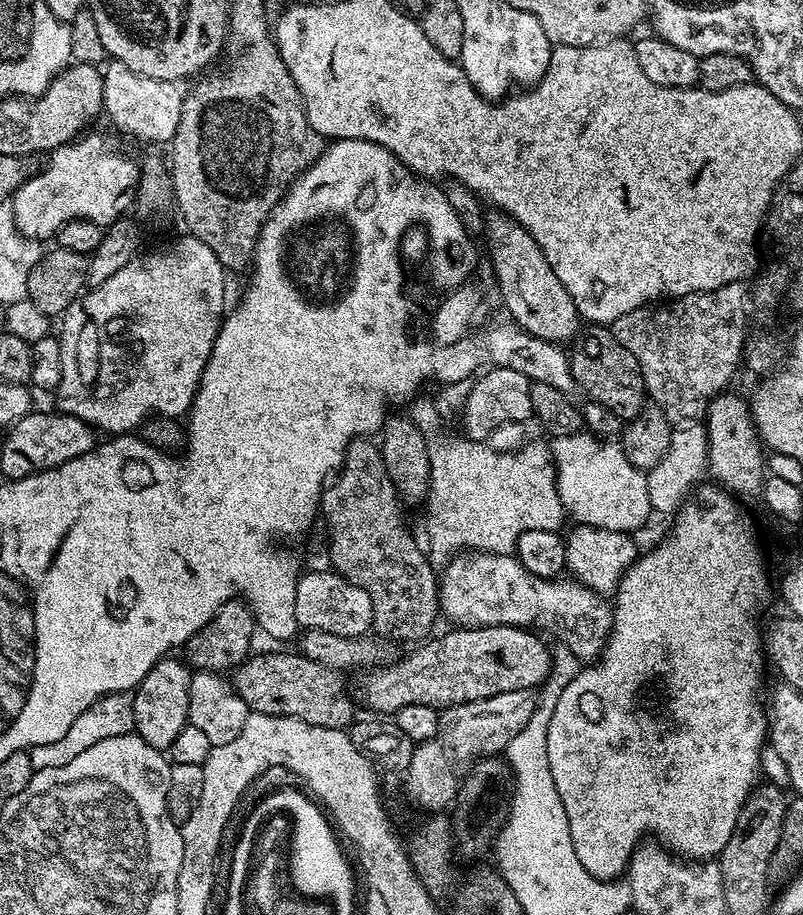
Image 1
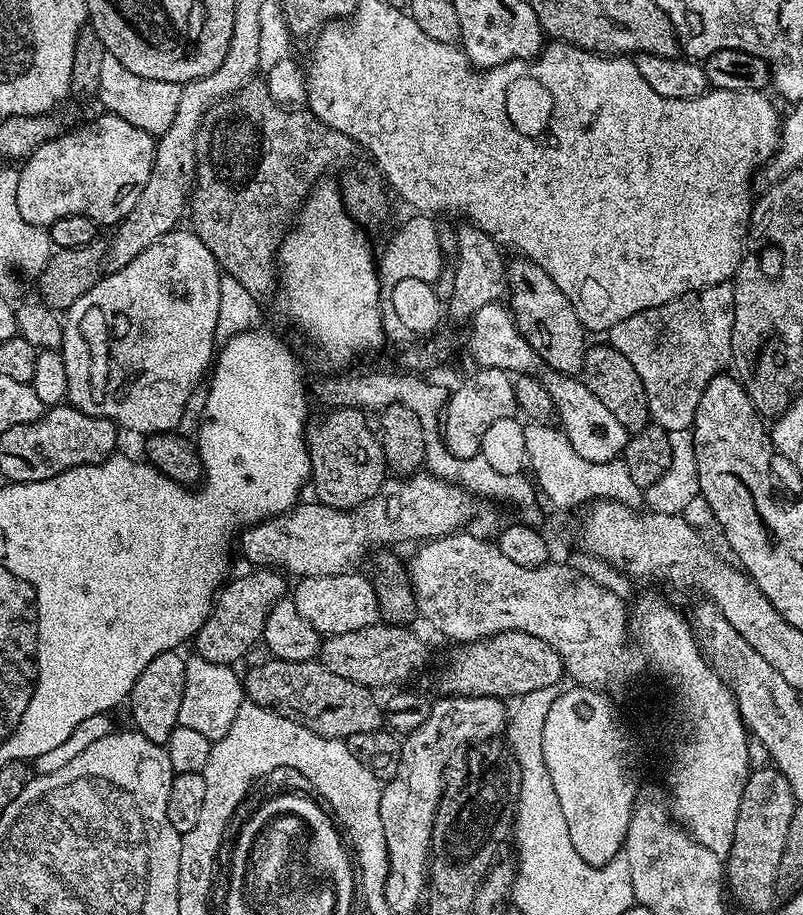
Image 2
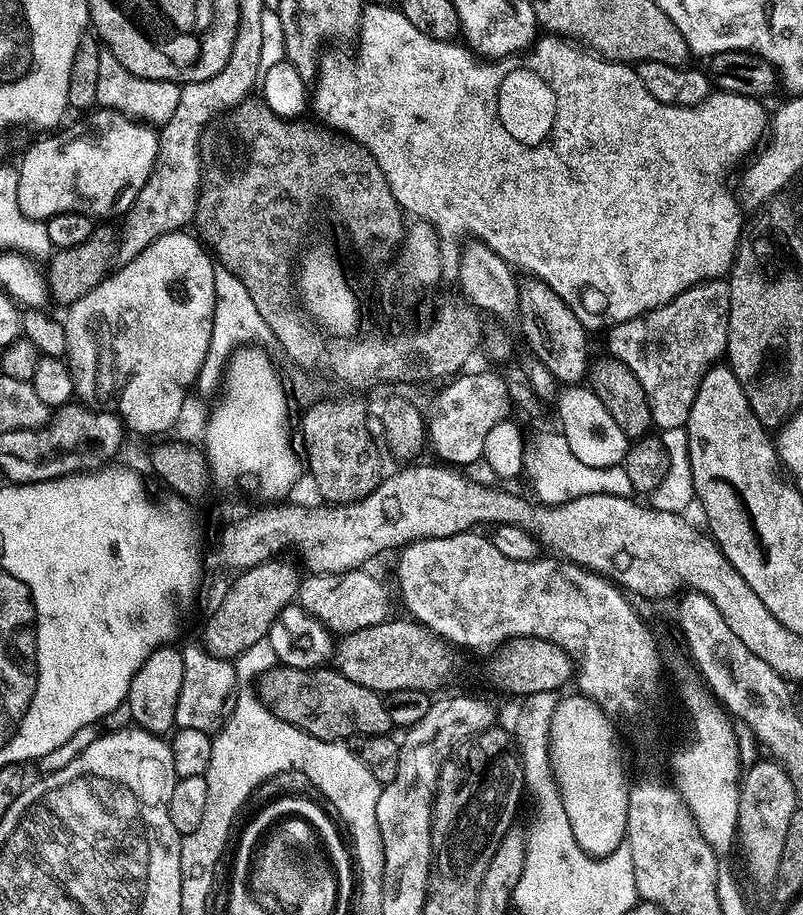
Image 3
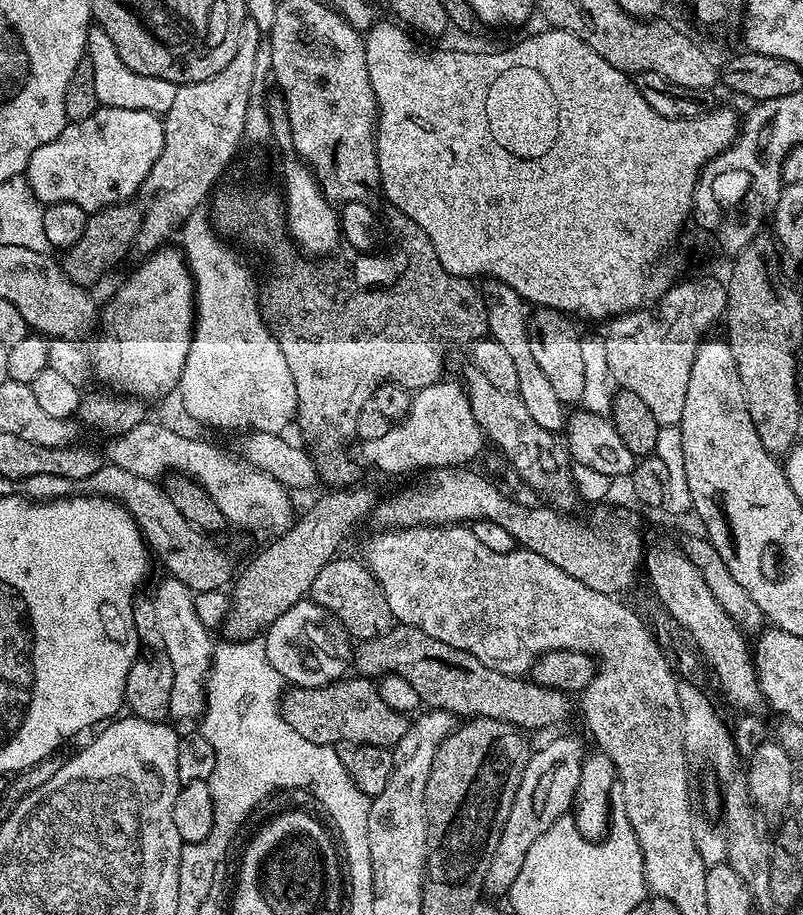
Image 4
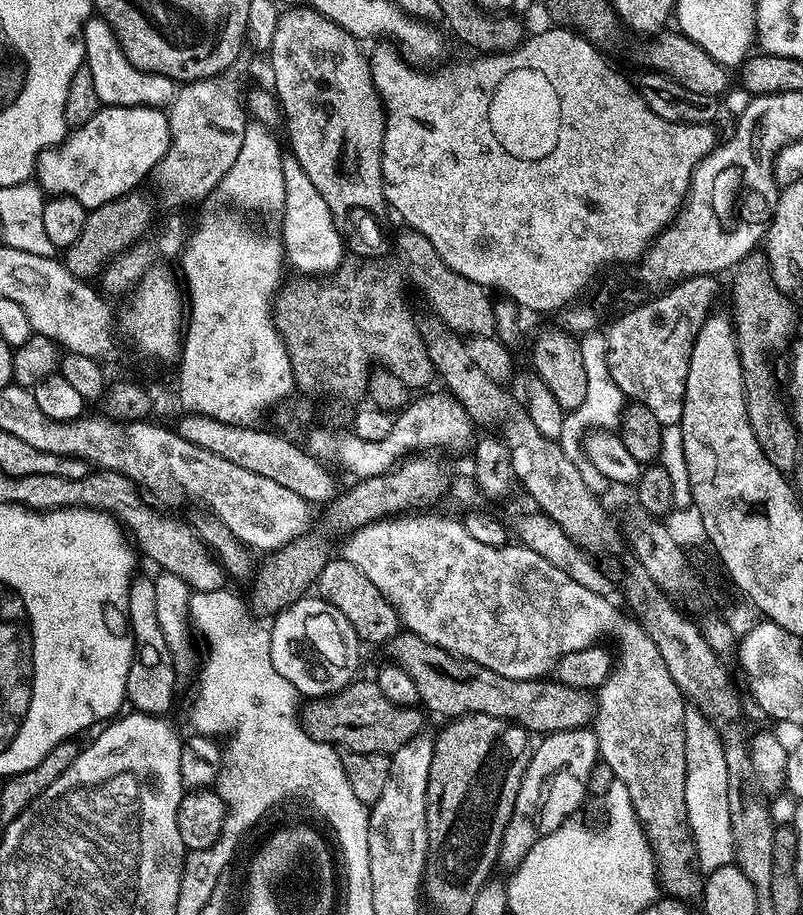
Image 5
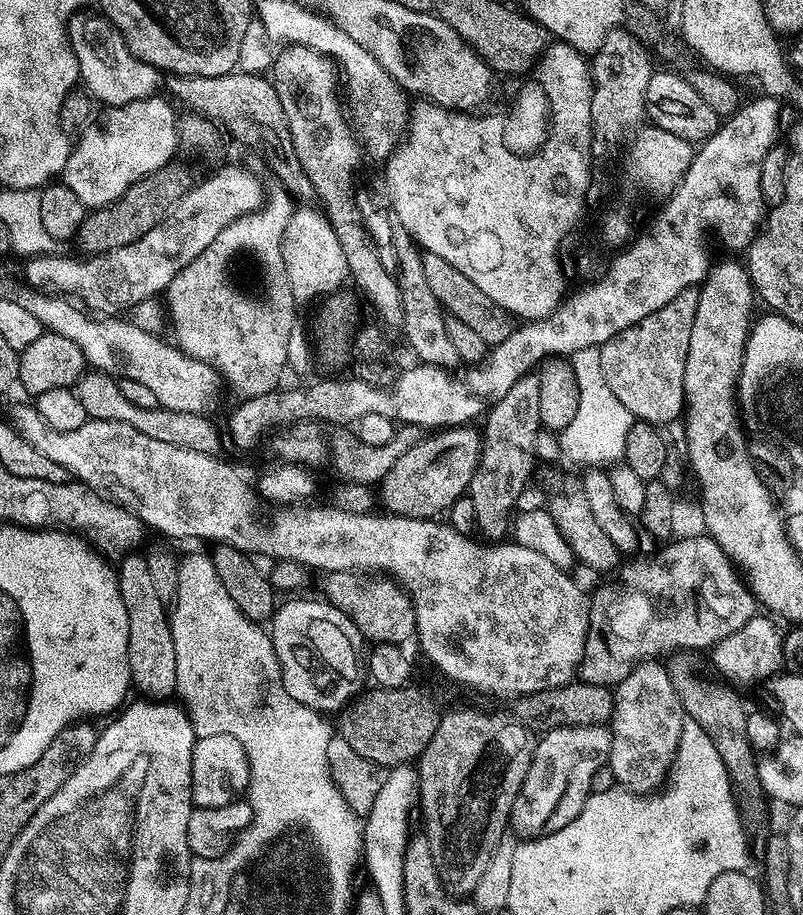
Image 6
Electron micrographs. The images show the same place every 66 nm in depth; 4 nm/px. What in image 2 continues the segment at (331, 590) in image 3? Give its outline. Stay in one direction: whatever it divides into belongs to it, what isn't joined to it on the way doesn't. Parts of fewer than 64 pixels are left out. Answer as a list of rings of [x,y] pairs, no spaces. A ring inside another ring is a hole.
[[[356,570],[329,576],[302,576],[295,583],[296,589],[293,592],[291,589],[290,599],[298,614],[302,614],[302,618],[306,618],[306,622],[310,622],[310,626],[314,626],[321,637],[350,634],[350,630],[362,630],[381,619],[380,599],[375,583],[359,576]]]

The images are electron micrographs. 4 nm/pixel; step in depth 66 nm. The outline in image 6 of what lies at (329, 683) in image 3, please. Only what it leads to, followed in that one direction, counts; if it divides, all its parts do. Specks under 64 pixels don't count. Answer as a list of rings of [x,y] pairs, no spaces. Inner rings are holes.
[[[415,686],[373,687],[371,691],[357,695],[339,713],[338,734],[346,738],[351,748],[357,754],[362,754],[362,758],[370,758],[370,762],[379,764],[385,770],[415,761],[424,753],[430,738],[434,738],[434,730],[438,730],[440,725],[441,709],[436,709],[435,702],[426,693],[419,692]]]

